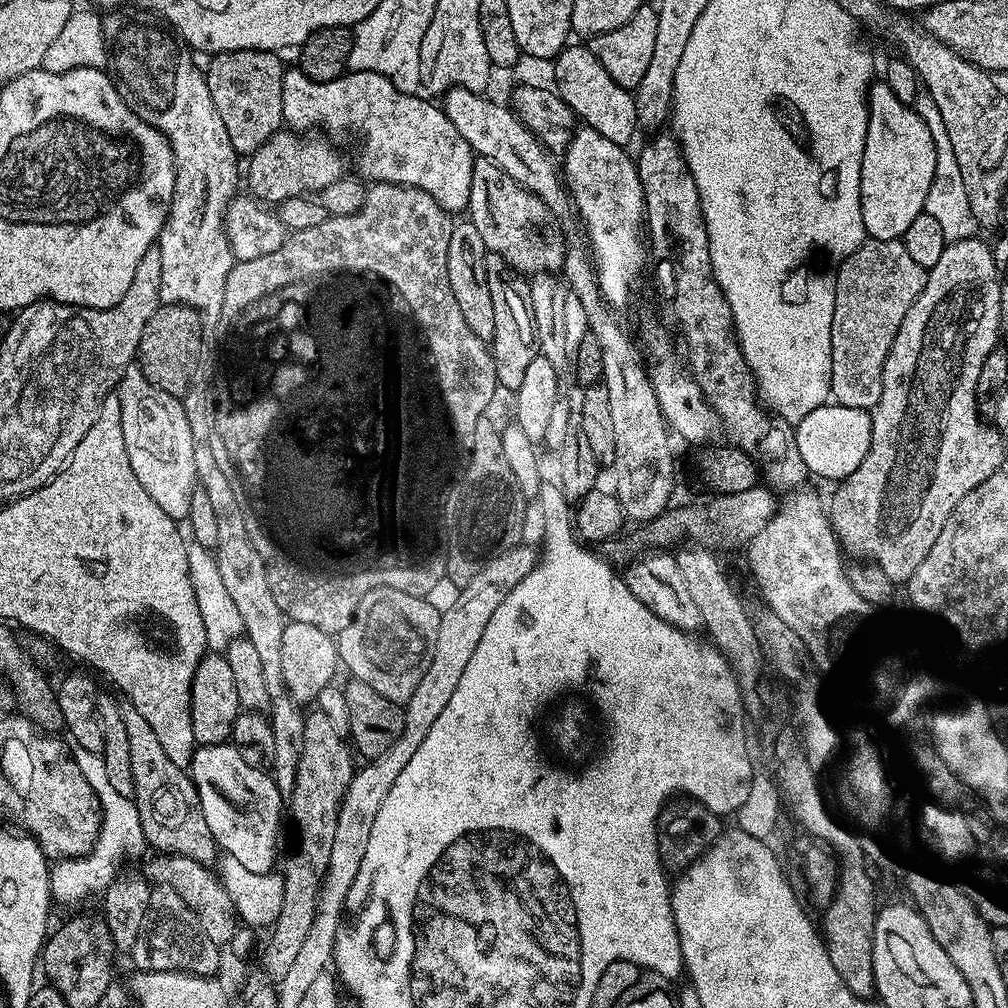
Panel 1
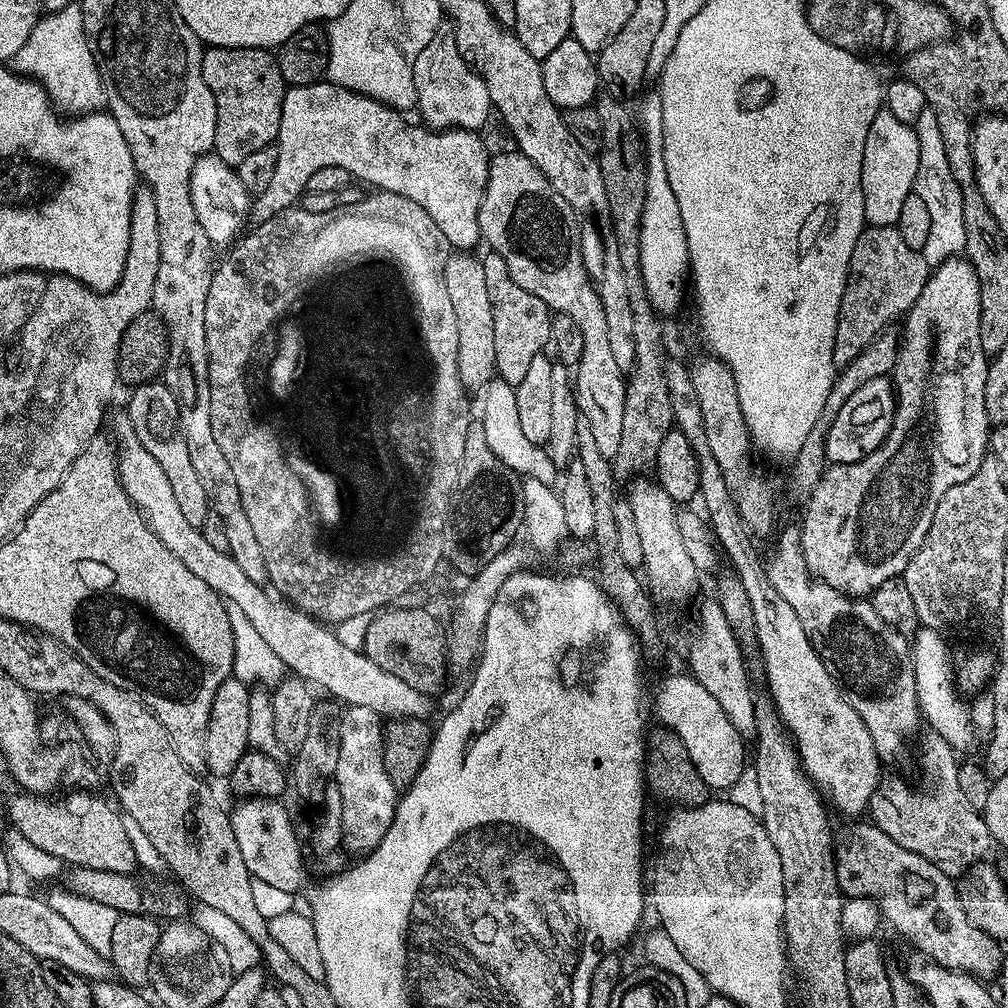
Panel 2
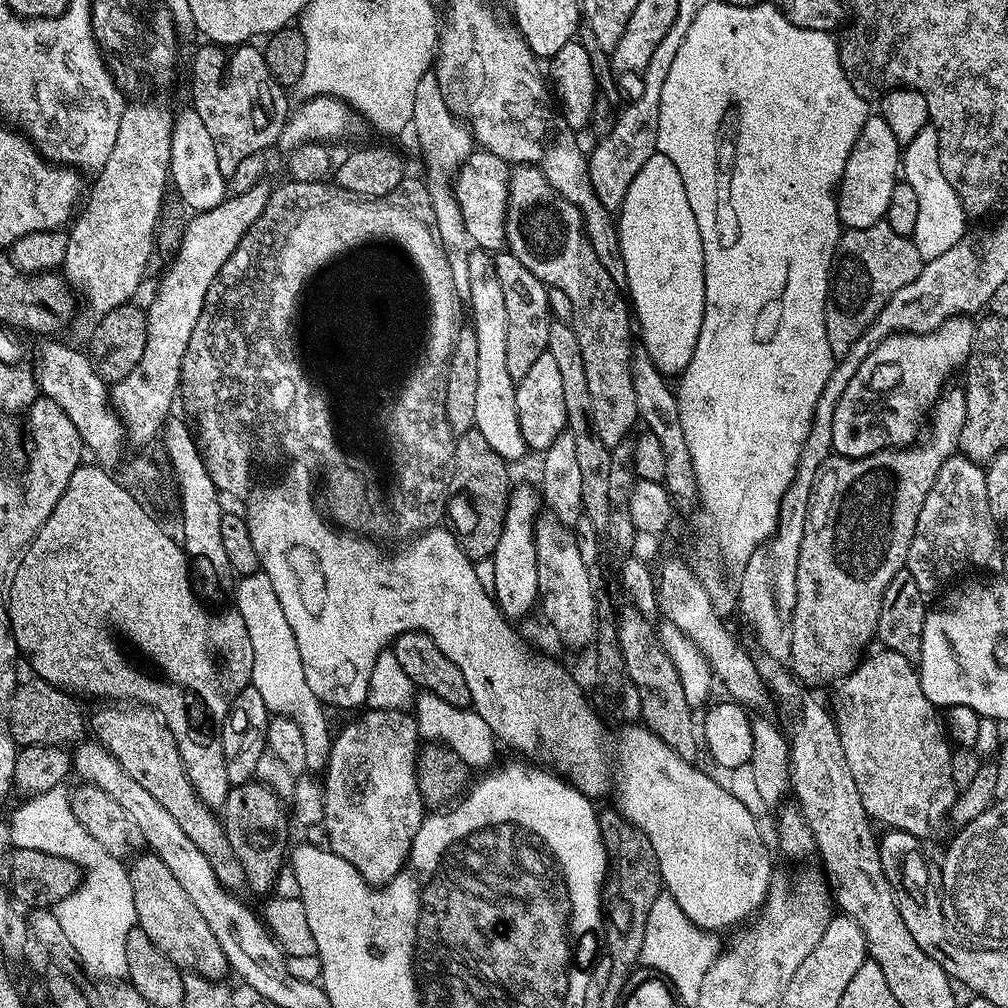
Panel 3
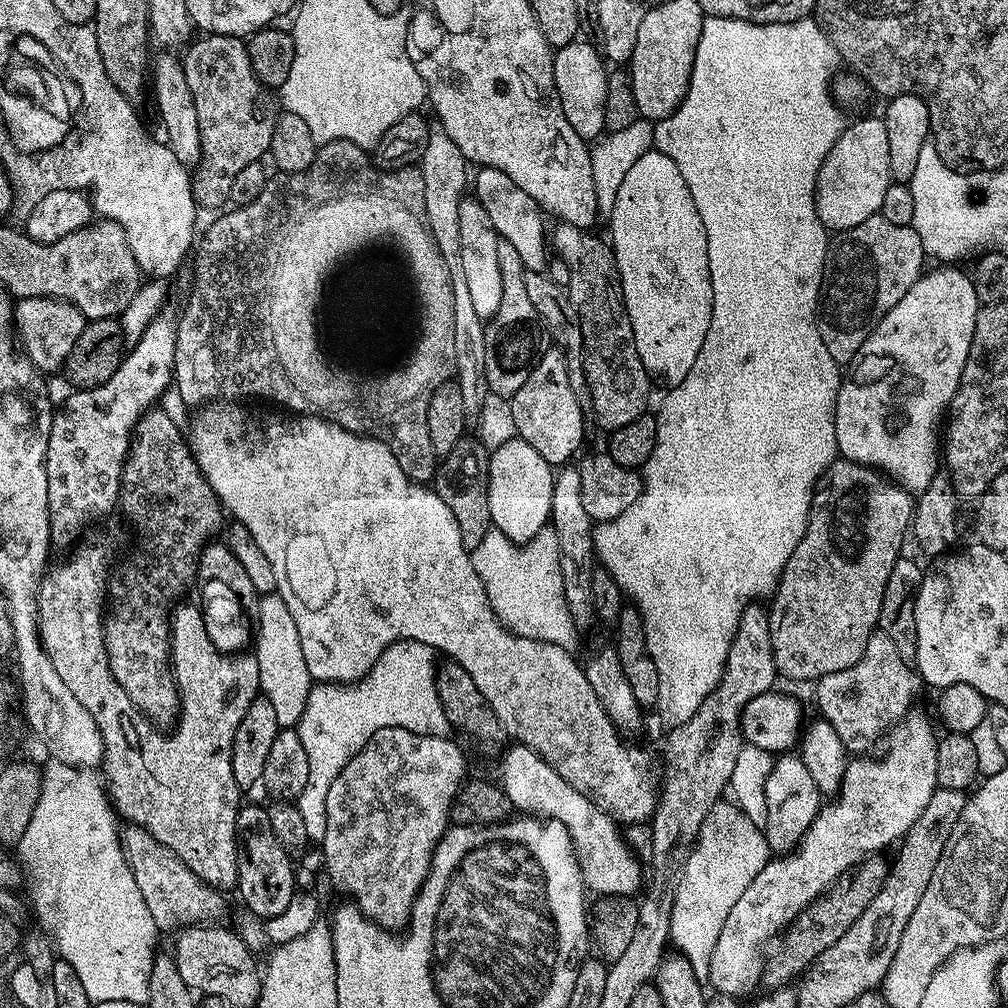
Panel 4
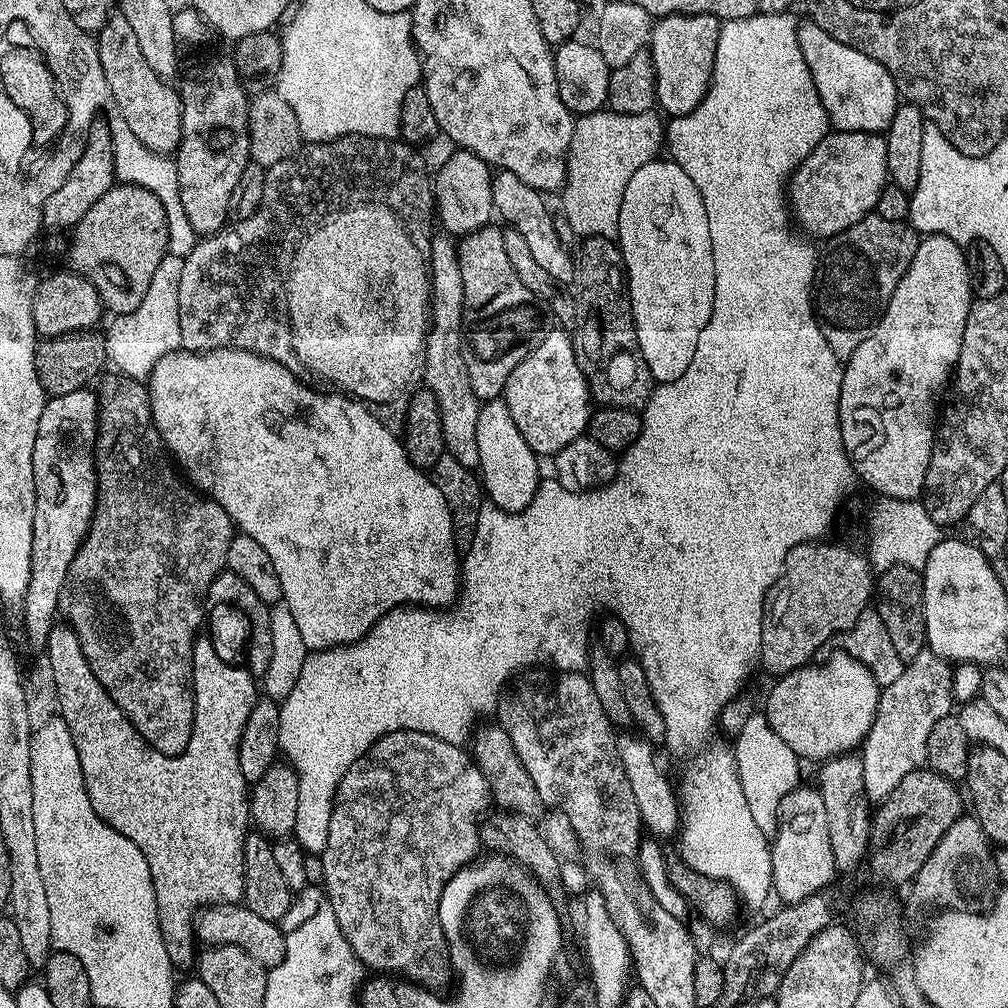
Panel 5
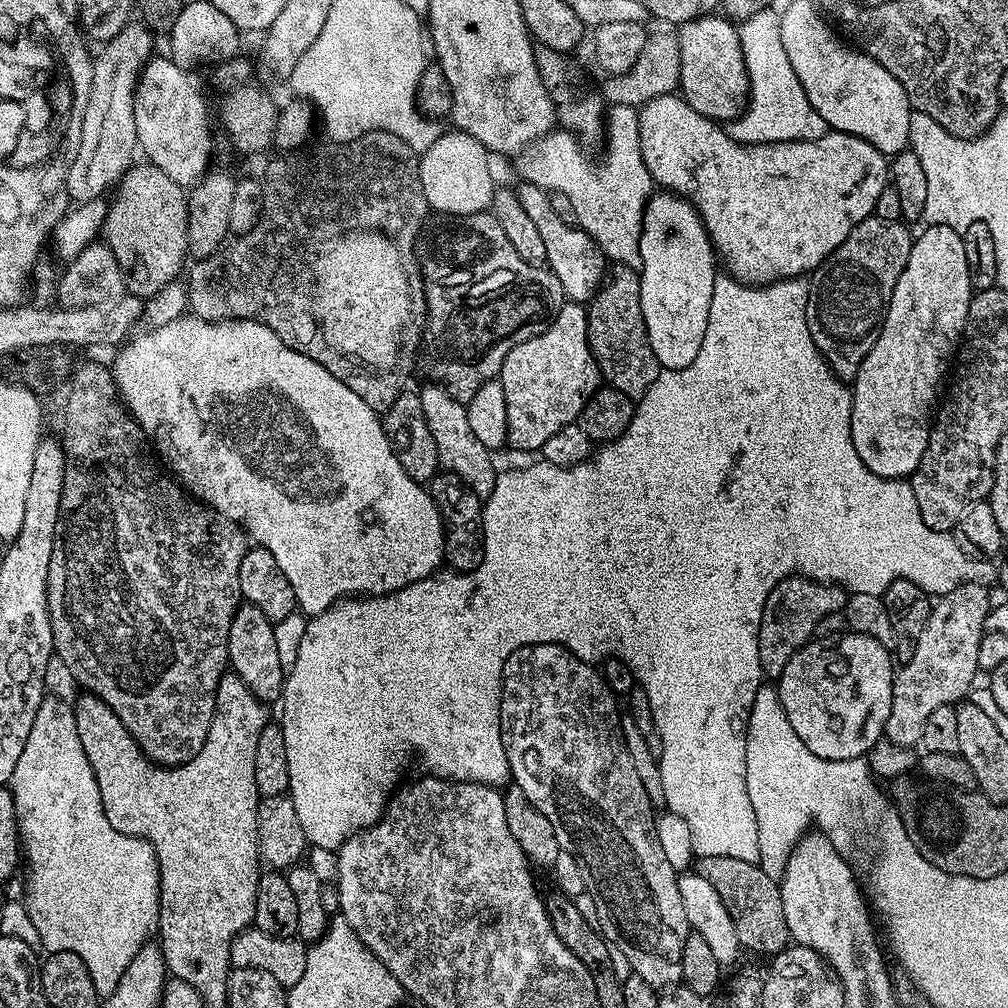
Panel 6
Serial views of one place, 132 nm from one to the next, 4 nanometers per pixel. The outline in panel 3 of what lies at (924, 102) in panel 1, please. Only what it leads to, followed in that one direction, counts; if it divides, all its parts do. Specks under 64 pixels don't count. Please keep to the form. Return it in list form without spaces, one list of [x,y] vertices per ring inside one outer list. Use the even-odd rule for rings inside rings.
[[[930,124],[905,145],[901,163],[903,183],[914,186],[918,197],[918,222],[910,239],[915,242],[921,260],[927,262],[938,258],[940,254],[946,254],[946,250],[958,243],[957,237],[952,237],[952,204],[954,208],[956,191],[938,166],[938,136]]]

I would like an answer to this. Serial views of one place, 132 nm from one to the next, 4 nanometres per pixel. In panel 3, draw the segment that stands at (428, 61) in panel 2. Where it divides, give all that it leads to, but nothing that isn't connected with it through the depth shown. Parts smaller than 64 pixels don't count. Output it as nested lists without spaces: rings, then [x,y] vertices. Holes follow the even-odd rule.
[[[429,70],[422,82],[418,82],[410,128],[411,131],[416,131],[416,140],[420,143],[421,154],[424,155],[424,168],[428,171],[428,197],[434,210],[434,222],[438,226],[438,238],[442,238],[442,246],[446,250],[446,262],[450,262],[450,274],[454,274],[456,295],[466,302],[470,298],[470,241],[462,222],[462,210],[456,201],[454,181],[456,173],[468,160],[468,155],[474,151],[474,141],[471,128],[454,115],[450,106],[446,106],[446,98],[442,98],[435,71]]]

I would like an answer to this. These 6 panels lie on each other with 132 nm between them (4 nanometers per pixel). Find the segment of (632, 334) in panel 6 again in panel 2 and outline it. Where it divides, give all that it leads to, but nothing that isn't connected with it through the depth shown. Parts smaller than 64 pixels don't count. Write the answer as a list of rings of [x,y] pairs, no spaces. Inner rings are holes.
[[[519,150],[511,151],[500,152],[497,156],[495,153],[488,161],[488,181],[482,194],[482,206],[478,210],[480,234],[483,243],[488,243],[487,247],[491,251],[502,254],[506,267],[510,269],[510,278],[514,278],[522,290],[530,290],[530,294],[542,298],[542,302],[546,302],[553,313],[570,314],[570,318],[578,322],[578,330],[582,330],[582,358],[574,369],[576,404],[579,415],[590,422],[590,435],[598,445],[598,450],[613,461],[621,443],[622,412],[627,392],[626,373],[614,359],[614,350],[610,350],[606,313],[602,310],[595,283],[583,268],[583,252],[580,249],[582,224],[576,221],[579,220],[578,213],[569,206],[566,198],[562,198],[562,194],[554,190],[554,186],[550,186],[542,170],[538,170],[538,166],[534,166],[534,162]]]

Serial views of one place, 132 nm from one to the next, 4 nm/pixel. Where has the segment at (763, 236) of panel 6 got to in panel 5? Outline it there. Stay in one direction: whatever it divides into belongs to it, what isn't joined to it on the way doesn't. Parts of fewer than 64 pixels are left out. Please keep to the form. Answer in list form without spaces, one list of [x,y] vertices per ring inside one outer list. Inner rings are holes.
[[[829,131],[821,140],[816,141],[816,148],[806,157],[797,169],[794,182],[794,214],[800,218],[812,232],[820,236],[835,238],[841,232],[854,226],[863,216],[871,216],[876,211],[876,203],[885,184],[889,183],[886,166],[887,142],[883,135],[875,132]]]

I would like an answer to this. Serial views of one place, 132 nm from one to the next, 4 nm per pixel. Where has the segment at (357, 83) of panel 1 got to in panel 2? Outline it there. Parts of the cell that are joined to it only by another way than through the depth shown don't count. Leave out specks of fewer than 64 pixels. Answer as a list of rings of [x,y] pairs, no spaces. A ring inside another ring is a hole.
[[[317,82],[307,84],[306,86],[298,86],[297,88],[289,87],[284,93],[284,101],[282,102],[282,114],[280,115],[280,129],[274,141],[276,149],[276,161],[274,162],[274,174],[270,178],[270,186],[266,186],[266,190],[262,190],[262,194],[254,197],[250,204],[250,216],[253,221],[269,220],[284,211],[286,208],[293,207],[304,195],[308,183],[310,182],[310,174],[314,174],[314,170],[326,170],[326,166],[342,166],[342,170],[348,172],[349,177],[356,176],[361,185],[369,186],[373,184],[373,189],[381,192],[393,192],[399,196],[410,198],[410,202],[418,202],[418,206],[422,206],[426,210],[426,214],[430,214],[430,218],[434,218],[434,226],[438,226],[438,230],[442,230],[442,234],[446,234],[446,242],[456,250],[472,250],[475,244],[481,243],[480,223],[478,222],[478,210],[482,206],[482,194],[486,190],[486,182],[488,181],[488,161],[490,159],[490,151],[484,145],[484,140],[480,137],[479,131],[470,128],[446,128],[443,130],[433,130],[427,126],[421,126],[419,123],[407,124],[403,120],[401,113],[397,109],[392,108],[389,104],[383,104],[381,100],[375,100],[369,96],[364,96],[361,92],[355,92],[349,88],[343,88],[331,82]]]

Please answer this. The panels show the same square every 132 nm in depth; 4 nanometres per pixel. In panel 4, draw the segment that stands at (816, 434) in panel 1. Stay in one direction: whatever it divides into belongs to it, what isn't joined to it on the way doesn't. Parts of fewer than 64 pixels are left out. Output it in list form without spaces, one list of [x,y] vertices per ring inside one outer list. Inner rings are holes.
[[[956,266],[948,267],[952,268],[940,268],[937,272],[925,271],[918,278],[918,282],[914,282],[914,286],[910,286],[910,290],[906,290],[906,294],[902,294],[898,306],[891,308],[880,319],[876,329],[866,338],[866,342],[862,342],[860,351],[852,359],[851,364],[847,365],[846,375],[841,379],[838,398],[836,399],[836,446],[839,455],[845,460],[853,460],[856,464],[867,464],[868,467],[875,468],[889,477],[895,478],[901,487],[908,489],[913,494],[921,494],[927,490],[930,482],[934,481],[936,473],[941,471],[942,425],[949,415],[952,399],[960,385],[962,370],[966,366],[966,358],[970,354],[970,342],[974,338],[976,315],[980,313],[982,307],[978,294],[972,285],[971,275],[966,272],[965,274],[959,272]]]

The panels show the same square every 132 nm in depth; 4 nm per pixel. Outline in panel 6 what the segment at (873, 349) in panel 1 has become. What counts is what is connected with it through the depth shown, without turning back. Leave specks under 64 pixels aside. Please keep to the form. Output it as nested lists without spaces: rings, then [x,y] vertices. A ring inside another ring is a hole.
[[[867,216],[852,225],[846,242],[811,273],[806,322],[818,350],[845,382],[855,381],[857,370],[870,354],[888,313],[894,286],[898,286],[902,270],[906,270],[914,239],[914,232],[907,227],[911,228],[900,220]]]

